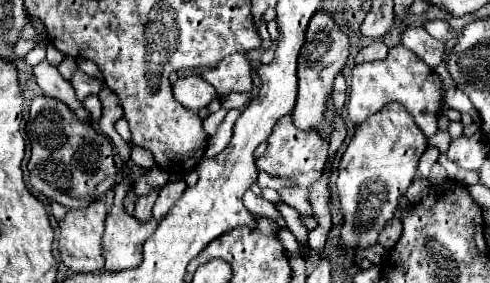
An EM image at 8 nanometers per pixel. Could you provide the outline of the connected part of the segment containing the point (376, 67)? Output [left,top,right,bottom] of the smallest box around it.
[349,45,441,137]

